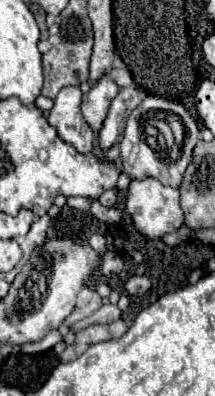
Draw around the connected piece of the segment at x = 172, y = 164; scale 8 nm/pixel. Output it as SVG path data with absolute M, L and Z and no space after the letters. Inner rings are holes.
M147 96L127 118L125 134L119 144L121 148L121 162L123 162L123 172L129 174L131 178L145 178L153 176L165 186L177 188L181 184L183 172L189 166L191 160L191 150L199 142L199 130L197 122L191 118L191 114L185 110L183 104L161 98L161 96ZM173 124L181 126L181 132L173 128ZM153 134L157 138L157 150L153 150L147 144L147 136Z

